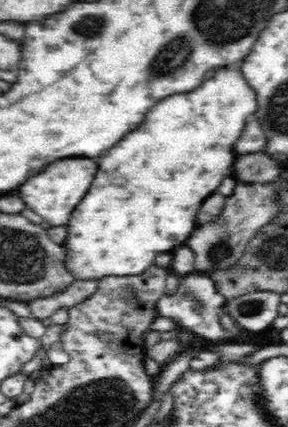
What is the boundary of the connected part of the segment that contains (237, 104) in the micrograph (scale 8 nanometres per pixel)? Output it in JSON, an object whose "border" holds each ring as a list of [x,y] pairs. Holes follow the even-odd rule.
{"border":[[[213,73],[213,77],[217,79],[207,79],[207,83],[203,83],[203,87],[199,91],[191,91],[191,95],[173,95],[171,99],[163,99],[163,103],[159,103],[159,107],[155,107],[155,111],[151,111],[151,115],[147,115],[147,119],[131,133],[125,135],[107,155],[99,157],[99,171],[95,175],[93,187],[89,189],[89,193],[81,199],[81,203],[75,207],[71,219],[67,221],[66,231],[67,239],[61,243],[61,248],[65,249],[65,267],[71,273],[72,280],[81,282],[101,282],[105,278],[113,278],[119,276],[133,276],[143,273],[149,266],[154,264],[155,256],[161,252],[173,253],[175,249],[185,245],[191,238],[191,235],[198,226],[198,211],[205,197],[219,187],[221,181],[230,176],[232,166],[237,159],[233,153],[233,143],[235,139],[241,135],[241,129],[247,121],[247,115],[251,115],[255,111],[255,97],[251,95],[251,89],[247,87],[247,83],[241,79],[241,73]],[[113,185],[119,187],[119,191],[109,191]]]}

